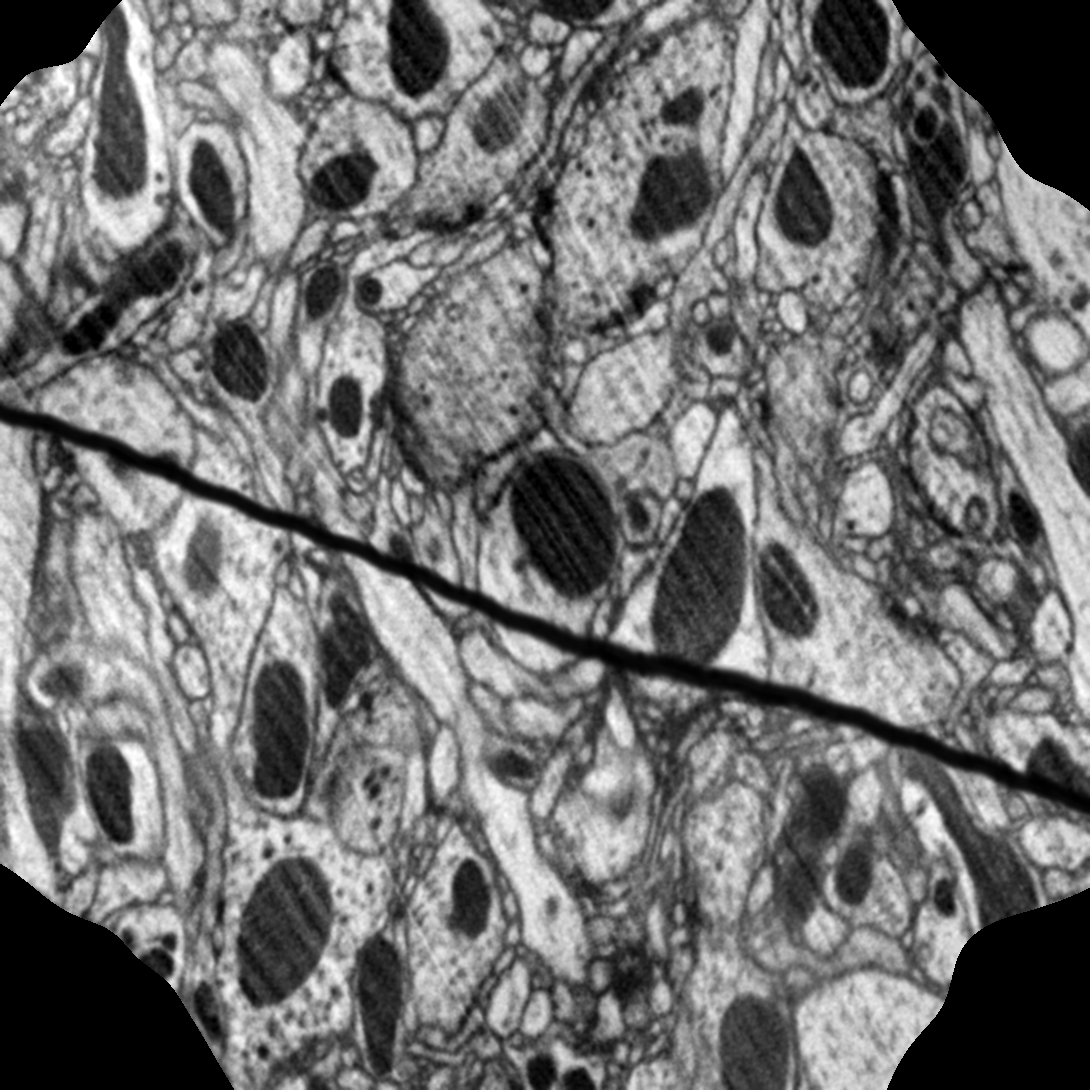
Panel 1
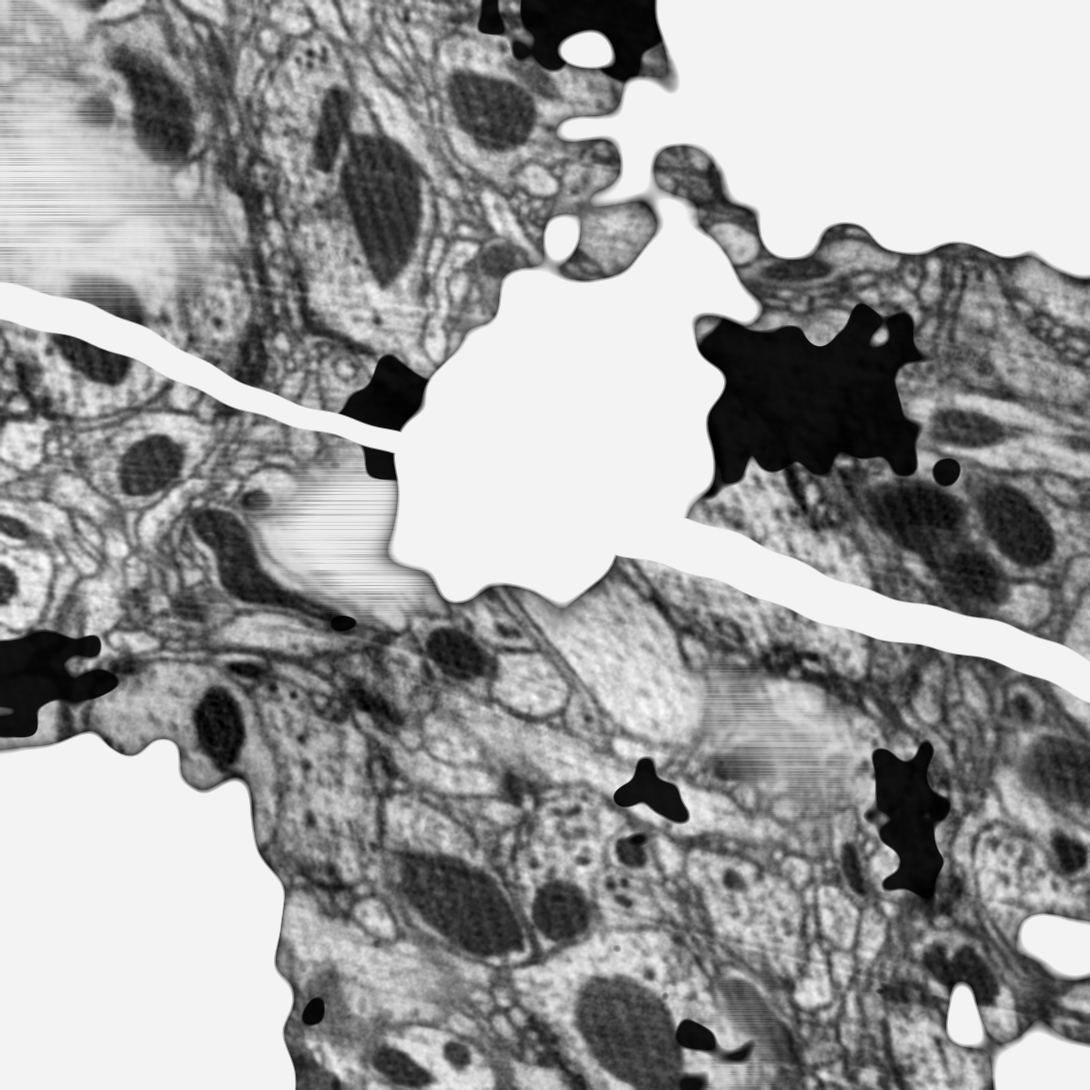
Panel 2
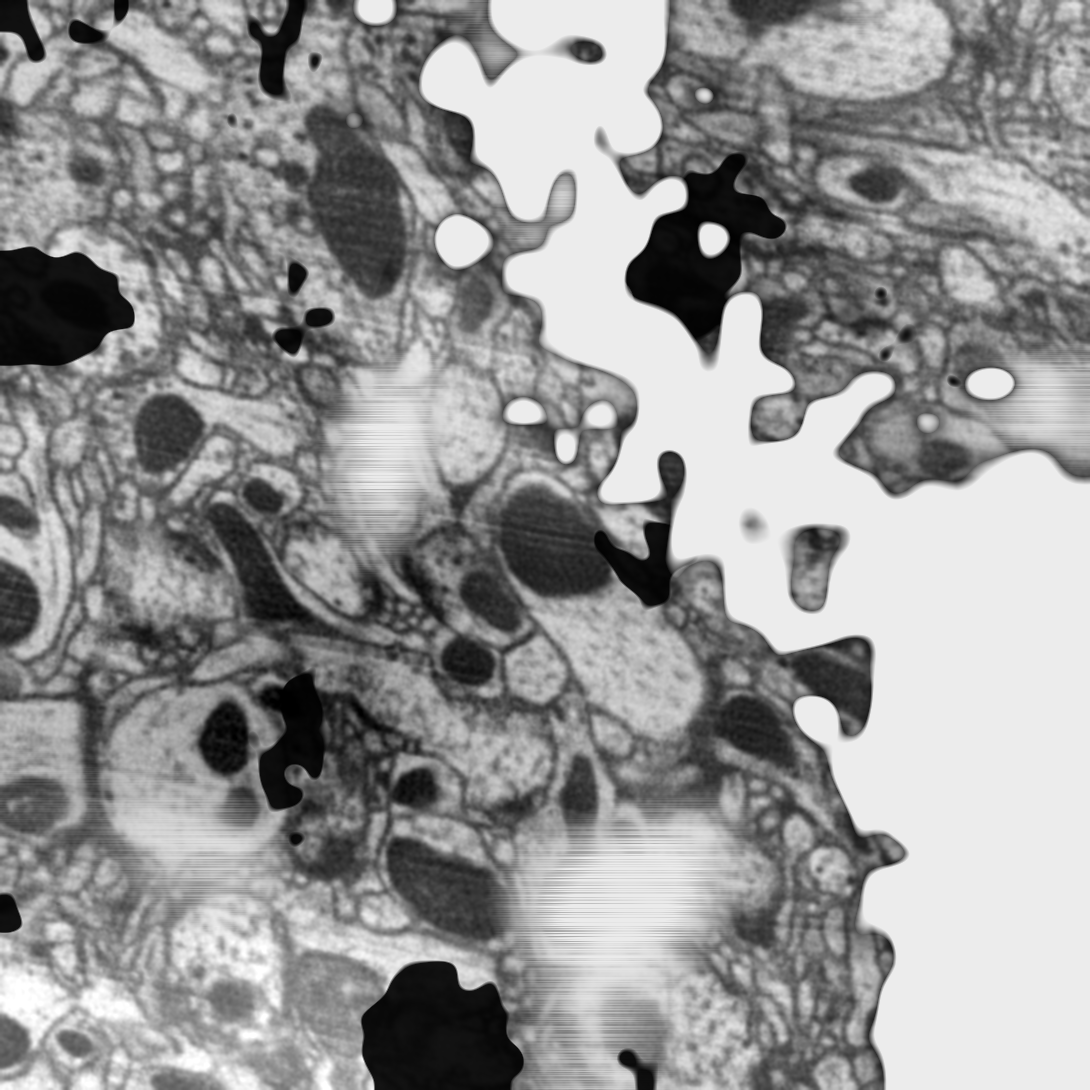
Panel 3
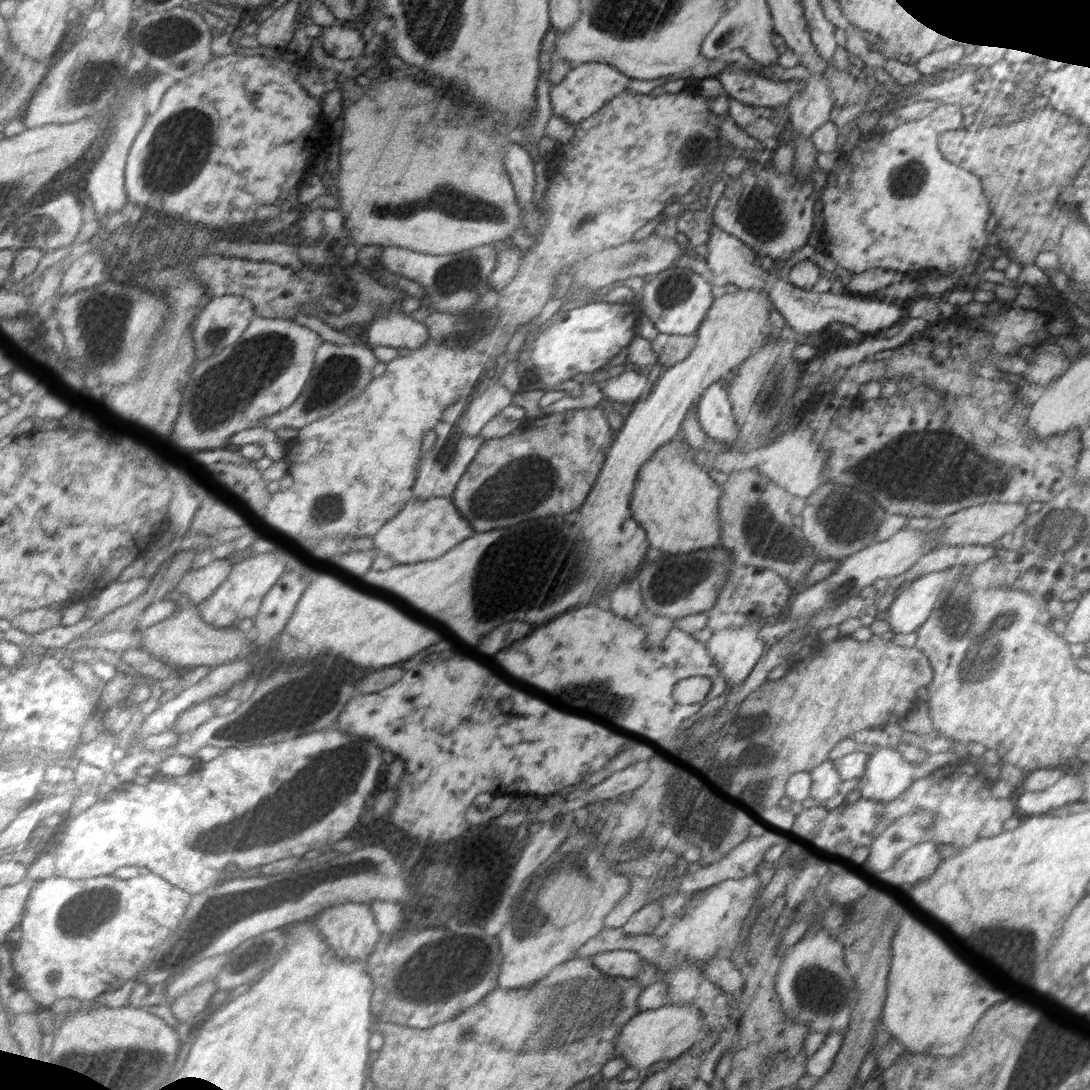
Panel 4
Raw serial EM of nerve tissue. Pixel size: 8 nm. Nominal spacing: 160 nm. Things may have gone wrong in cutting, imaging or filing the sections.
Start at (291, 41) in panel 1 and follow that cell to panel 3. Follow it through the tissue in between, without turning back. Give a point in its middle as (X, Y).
(20, 590)

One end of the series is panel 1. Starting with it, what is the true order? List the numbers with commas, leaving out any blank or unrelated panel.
1, 2, 3, 4

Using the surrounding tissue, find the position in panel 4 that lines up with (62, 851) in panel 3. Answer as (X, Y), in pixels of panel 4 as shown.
(377, 15)

